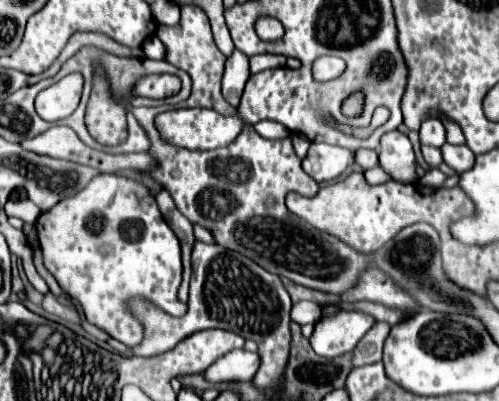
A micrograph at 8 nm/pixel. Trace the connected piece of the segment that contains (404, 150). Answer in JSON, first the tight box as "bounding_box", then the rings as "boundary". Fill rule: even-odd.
{"bounding_box":[378,132,418,184],"boundary":[[[402,132],[384,134],[380,140],[378,156],[380,156],[380,166],[392,180],[402,184],[418,182],[414,150],[410,140]]]}

